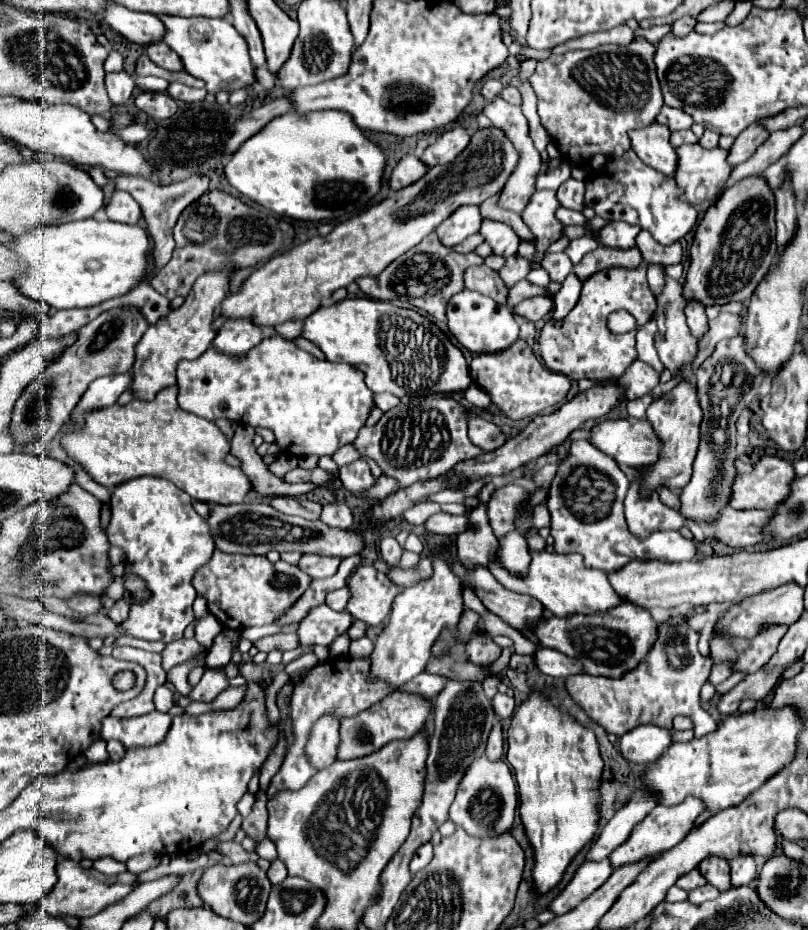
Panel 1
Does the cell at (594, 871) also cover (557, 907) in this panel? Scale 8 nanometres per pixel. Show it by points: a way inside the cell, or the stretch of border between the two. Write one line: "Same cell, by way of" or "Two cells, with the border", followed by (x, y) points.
Same cell, by way of (572, 888)

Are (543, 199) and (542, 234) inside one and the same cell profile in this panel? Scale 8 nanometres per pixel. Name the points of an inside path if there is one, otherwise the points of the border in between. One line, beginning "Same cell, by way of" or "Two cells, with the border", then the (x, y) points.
Same cell, by way of (545, 209)

